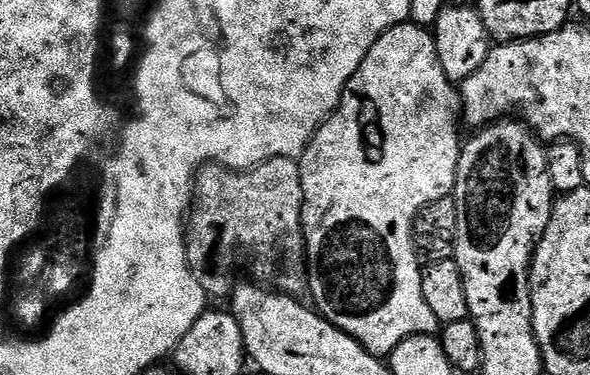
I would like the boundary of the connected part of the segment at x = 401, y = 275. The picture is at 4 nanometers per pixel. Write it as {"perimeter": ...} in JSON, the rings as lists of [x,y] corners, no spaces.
{"perimeter":[[[408,20],[401,26],[389,28],[389,32],[382,34],[377,44],[369,48],[369,56],[361,60],[361,68],[357,68],[357,72],[349,80],[339,101],[339,107],[327,117],[326,122],[319,127],[319,131],[311,137],[311,143],[298,159],[303,193],[303,239],[307,242],[307,290],[312,298],[310,301],[314,309],[327,321],[341,332],[353,336],[371,354],[387,356],[397,348],[397,344],[401,344],[401,340],[409,336],[440,333],[441,323],[437,320],[437,316],[433,316],[429,304],[425,304],[425,292],[421,292],[423,271],[420,255],[415,248],[413,231],[415,215],[422,206],[433,200],[452,197],[461,149],[460,118],[461,94],[456,83],[451,82],[449,76],[445,76],[445,71],[441,68],[441,60],[437,60],[434,33],[428,27],[416,26],[414,22]]]}

